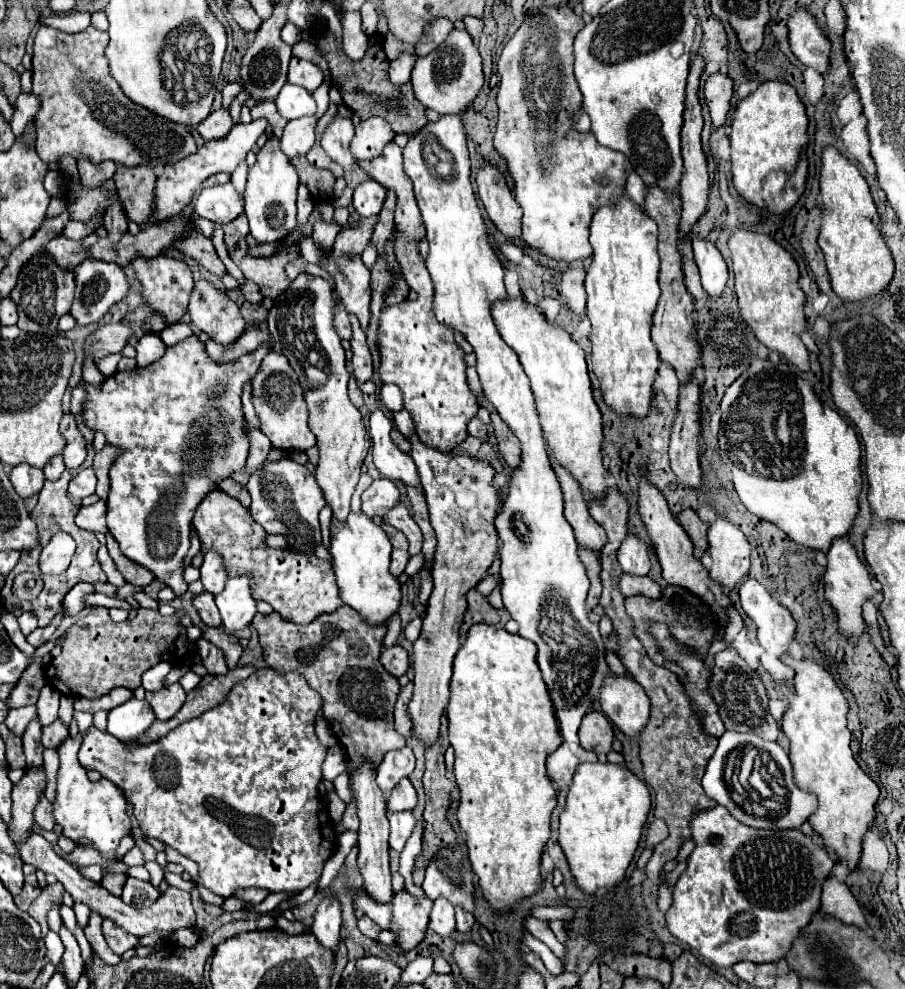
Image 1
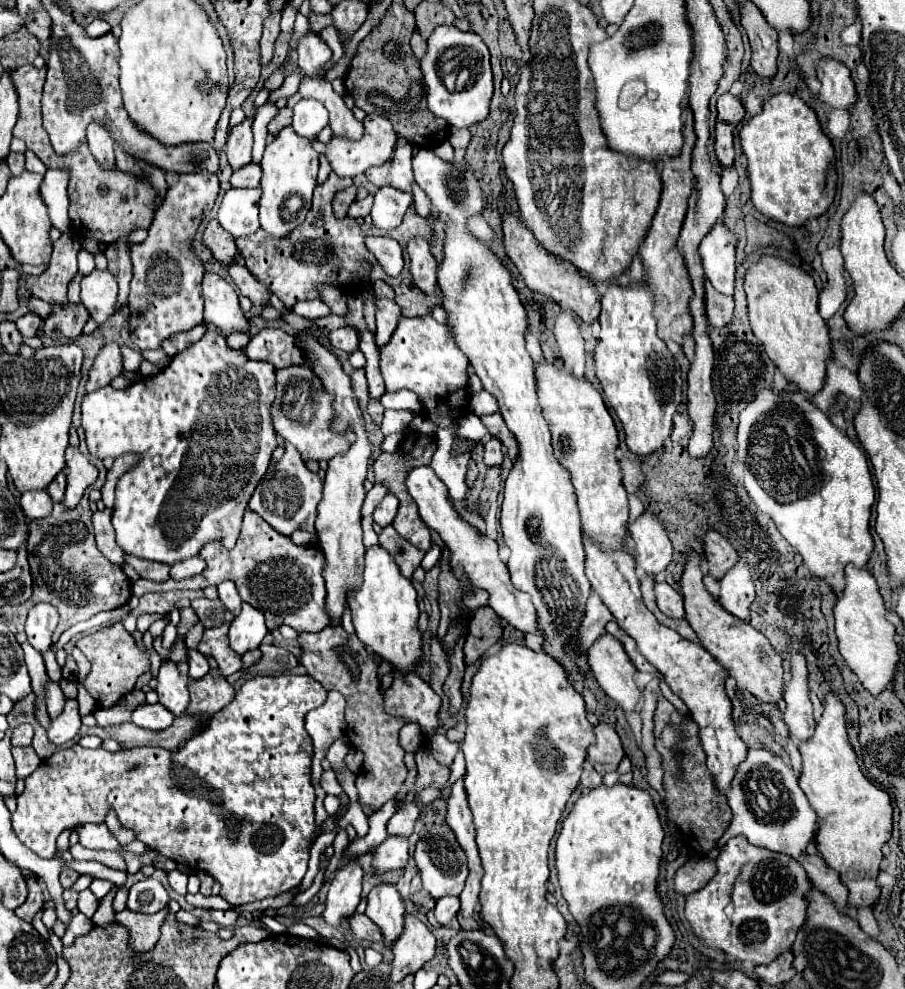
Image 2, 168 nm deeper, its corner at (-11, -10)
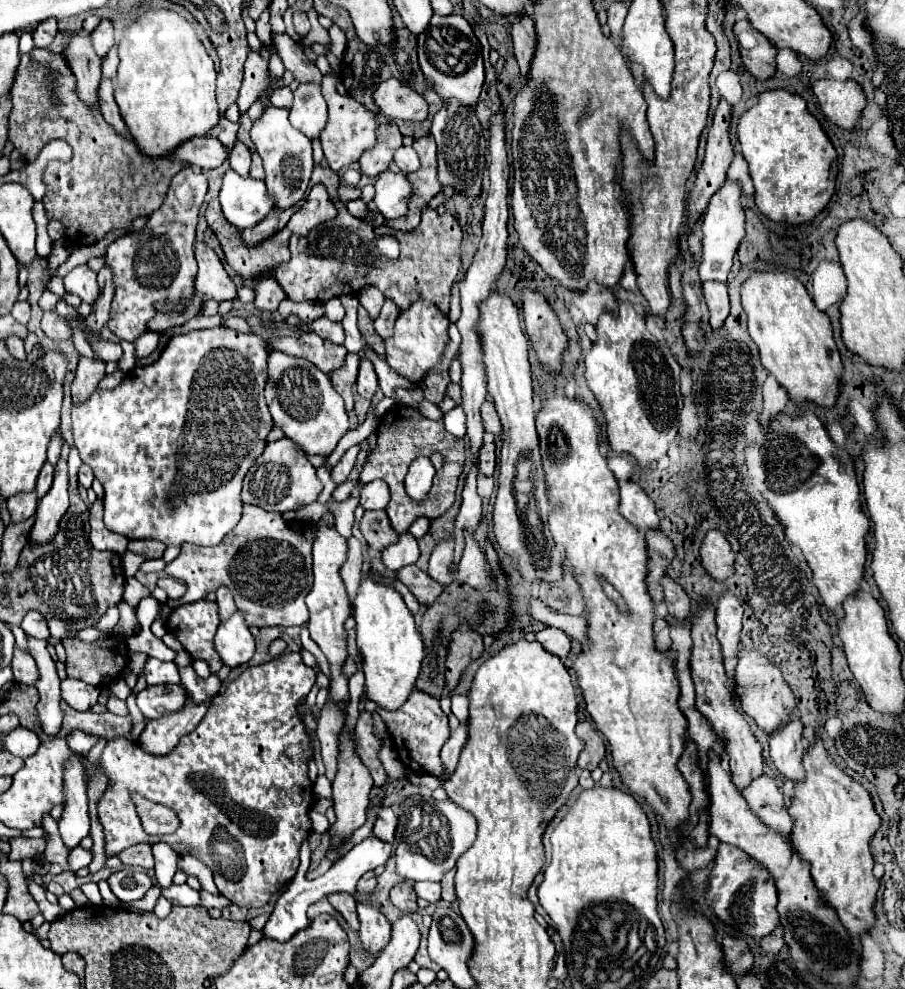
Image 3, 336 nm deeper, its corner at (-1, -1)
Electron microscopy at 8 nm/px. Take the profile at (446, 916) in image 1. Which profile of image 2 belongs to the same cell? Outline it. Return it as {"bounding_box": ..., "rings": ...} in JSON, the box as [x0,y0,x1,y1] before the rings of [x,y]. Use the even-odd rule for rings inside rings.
{"bounding_box":[435,896,459,926],"rings":[[[445,896],[441,900],[437,900],[437,906],[435,906],[435,918],[441,926],[449,924],[459,912],[459,898],[455,896]]]}

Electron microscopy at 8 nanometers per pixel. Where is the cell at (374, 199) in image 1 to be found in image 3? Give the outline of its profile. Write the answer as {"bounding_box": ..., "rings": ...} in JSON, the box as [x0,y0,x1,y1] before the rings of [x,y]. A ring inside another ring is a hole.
{"bounding_box":[375,171,413,219],"rings":[[[385,171],[377,177],[375,189],[375,203],[385,219],[397,219],[407,213],[407,205],[413,195],[413,187],[407,179],[407,173]]]}

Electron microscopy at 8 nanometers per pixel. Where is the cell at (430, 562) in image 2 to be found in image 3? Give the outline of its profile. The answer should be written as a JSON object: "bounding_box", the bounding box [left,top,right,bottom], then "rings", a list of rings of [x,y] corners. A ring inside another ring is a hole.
{"bounding_box":[409,517,431,539],"rings":[[[419,517],[419,519],[413,521],[409,533],[411,533],[415,539],[421,539],[421,537],[429,531],[429,525],[431,525],[431,519],[427,519],[427,517]]]}

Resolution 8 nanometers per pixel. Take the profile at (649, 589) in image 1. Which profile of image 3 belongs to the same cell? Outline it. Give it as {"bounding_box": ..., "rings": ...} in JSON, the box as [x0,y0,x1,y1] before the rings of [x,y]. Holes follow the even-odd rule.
{"bounding_box":[661,575,691,619],"rings":[[[667,575],[663,577],[661,583],[663,583],[663,593],[665,593],[669,613],[677,619],[687,619],[689,613],[691,613],[691,599],[685,593],[685,589]]]}

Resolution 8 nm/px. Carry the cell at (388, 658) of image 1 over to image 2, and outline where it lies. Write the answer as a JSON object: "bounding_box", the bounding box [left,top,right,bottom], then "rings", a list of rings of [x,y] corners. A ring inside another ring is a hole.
{"bounding_box":[383,672,441,734],"rings":[[[415,672],[395,676],[393,684],[383,692],[383,696],[385,710],[389,714],[403,716],[407,722],[419,722],[423,734],[431,734],[437,728],[441,698]]]}

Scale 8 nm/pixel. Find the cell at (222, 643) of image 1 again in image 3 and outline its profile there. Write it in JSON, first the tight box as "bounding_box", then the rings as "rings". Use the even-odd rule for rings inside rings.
{"bounding_box":[165,599,223,673],"rings":[[[203,599],[179,605],[171,611],[165,625],[167,631],[181,641],[191,659],[207,661],[211,673],[217,673],[223,667],[219,655],[213,649],[213,637],[219,627],[217,603]]]}

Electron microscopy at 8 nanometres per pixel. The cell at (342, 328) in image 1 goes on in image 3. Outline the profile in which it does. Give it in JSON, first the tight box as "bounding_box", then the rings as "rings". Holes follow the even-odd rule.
{"bounding_box":[311,317,343,345],"rings":[[[321,317],[317,321],[311,323],[311,331],[315,331],[317,335],[321,335],[323,339],[341,345],[343,343],[343,325],[341,323],[333,323],[327,317]]]}

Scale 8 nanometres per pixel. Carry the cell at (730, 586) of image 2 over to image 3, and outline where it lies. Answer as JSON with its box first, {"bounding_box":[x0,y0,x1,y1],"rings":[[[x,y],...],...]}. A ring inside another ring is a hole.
{"bounding_box":[717,593,743,657],"rings":[[[723,593],[717,601],[717,639],[721,643],[721,655],[737,657],[739,653],[739,631],[741,631],[743,607],[733,593]]]}

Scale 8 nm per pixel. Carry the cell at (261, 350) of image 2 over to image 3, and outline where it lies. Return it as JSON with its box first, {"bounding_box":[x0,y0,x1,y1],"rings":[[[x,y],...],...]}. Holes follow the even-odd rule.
{"bounding_box":[269,333,347,373],"rings":[[[301,333],[301,337],[279,337],[269,341],[271,349],[279,349],[287,355],[297,355],[309,359],[315,367],[325,373],[333,373],[345,363],[347,349],[343,345],[333,345],[315,333]]]}

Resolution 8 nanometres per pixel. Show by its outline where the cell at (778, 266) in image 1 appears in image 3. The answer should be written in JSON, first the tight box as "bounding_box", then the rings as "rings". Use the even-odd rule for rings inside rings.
{"bounding_box":[741,273,843,409],"rings":[[[753,273],[741,287],[743,309],[749,317],[749,335],[759,347],[763,367],[787,389],[795,405],[811,401],[831,409],[837,401],[843,363],[833,339],[829,317],[819,311],[805,285],[791,273]]]}

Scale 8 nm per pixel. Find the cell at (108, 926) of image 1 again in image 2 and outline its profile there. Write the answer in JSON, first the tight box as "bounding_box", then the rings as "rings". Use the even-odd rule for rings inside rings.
{"bounding_box":[115,908,167,952],"rings":[[[167,908],[157,914],[139,914],[139,912],[123,910],[115,914],[115,922],[127,928],[129,932],[127,944],[131,944],[131,950],[149,952],[161,936],[161,926],[165,916],[167,916]]]}

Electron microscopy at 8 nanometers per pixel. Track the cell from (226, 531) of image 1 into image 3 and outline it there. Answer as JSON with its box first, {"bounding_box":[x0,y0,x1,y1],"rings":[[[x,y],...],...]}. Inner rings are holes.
{"bounding_box":[165,505,313,627],"rings":[[[245,505],[241,521],[219,545],[195,547],[185,543],[179,557],[165,567],[169,577],[181,579],[187,585],[184,596],[168,600],[167,604],[175,609],[205,599],[219,587],[227,587],[237,609],[245,611],[245,623],[249,623],[249,627],[305,625],[309,619],[305,597],[313,587],[311,547],[313,523],[285,521],[281,515]]]}

